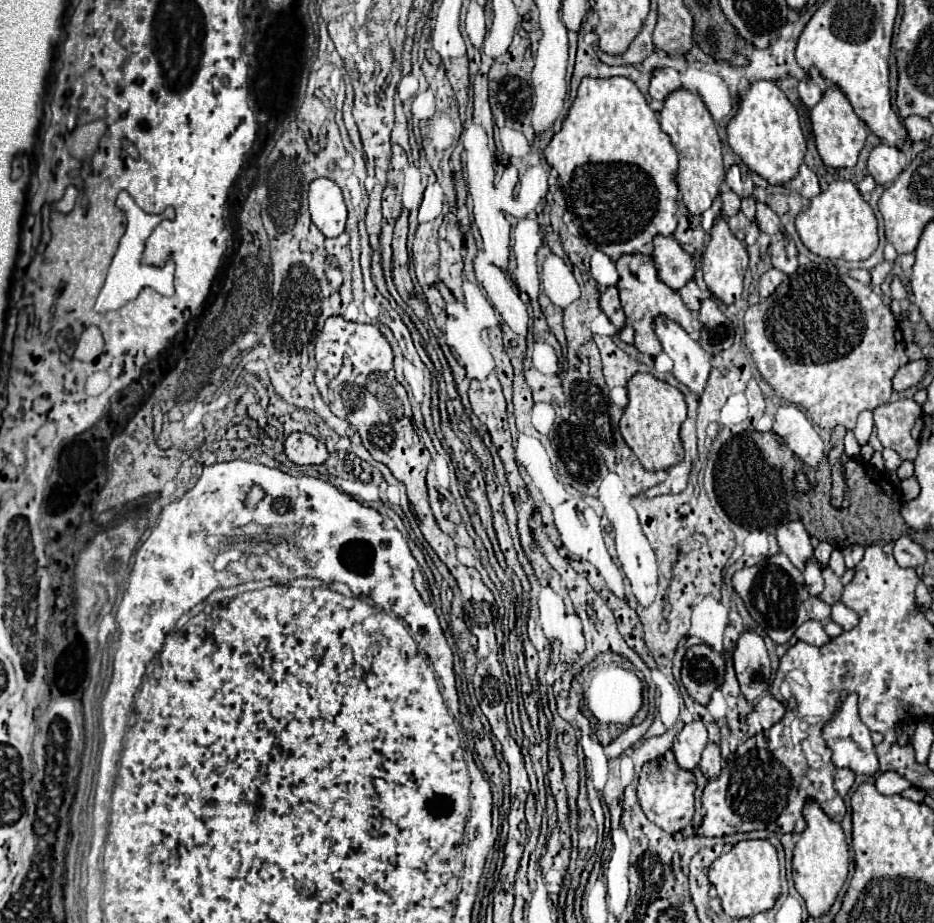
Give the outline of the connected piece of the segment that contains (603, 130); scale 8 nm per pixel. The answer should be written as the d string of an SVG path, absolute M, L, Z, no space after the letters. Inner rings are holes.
M613 76L613 78L583 78L581 80L581 84L579 84L579 90L577 90L577 98L575 98L575 102L573 102L573 106L571 106L571 110L569 110L569 116L565 118L565 122L563 122L563 128L551 138L551 142L549 142L549 146L543 150L543 154L545 154L545 160L559 172L559 180L563 182L561 184L561 190L563 190L563 194L565 194L565 200L567 200L567 210L573 214L573 222L577 224L577 228L581 230L581 234L585 236L585 240L589 242L589 244L593 244L597 250L601 250L601 252L605 252L613 262L619 258L619 256L623 256L623 254L651 254L651 250L653 250L653 238L657 236L657 234L661 234L661 236L671 236L673 232L675 232L675 228L677 228L677 150L673 148L673 144L671 144L671 140L669 140L669 136L661 130L661 126L659 126L659 120L657 120L657 114L649 108L649 104L647 104L647 100L645 100L645 96L639 92L639 88L629 80L629 78L625 78L625 76Z

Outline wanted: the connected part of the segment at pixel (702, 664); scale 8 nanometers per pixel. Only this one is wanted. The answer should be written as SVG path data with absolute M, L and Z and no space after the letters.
M697 644L687 650L681 668L681 682L695 702L705 706L713 690L721 686L723 674L725 656L721 652L715 652L709 644Z

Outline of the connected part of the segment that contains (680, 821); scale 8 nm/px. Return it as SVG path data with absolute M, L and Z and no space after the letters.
M667 752L661 760L647 762L639 774L639 804L645 812L645 816L655 822L659 828L663 828L669 834L675 834L683 830L691 818L693 818L693 794L695 794L695 776L689 770L683 770L677 762L673 752Z

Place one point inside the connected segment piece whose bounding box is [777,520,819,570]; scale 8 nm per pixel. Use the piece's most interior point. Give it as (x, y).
(792, 537)

